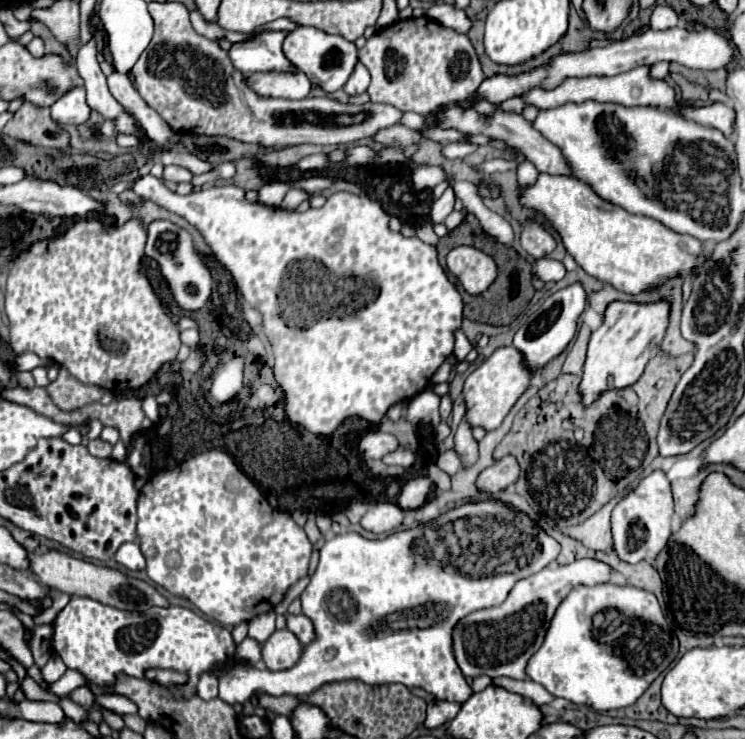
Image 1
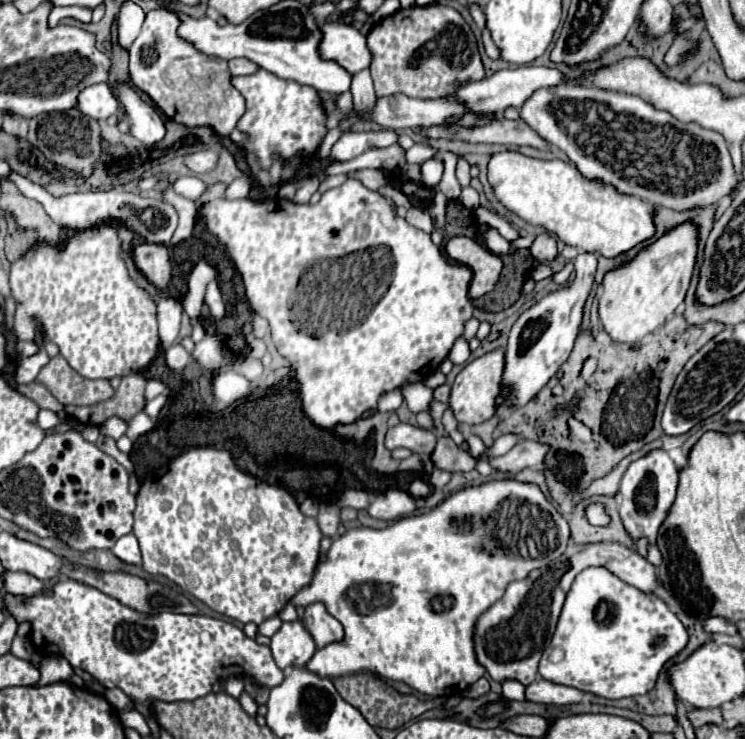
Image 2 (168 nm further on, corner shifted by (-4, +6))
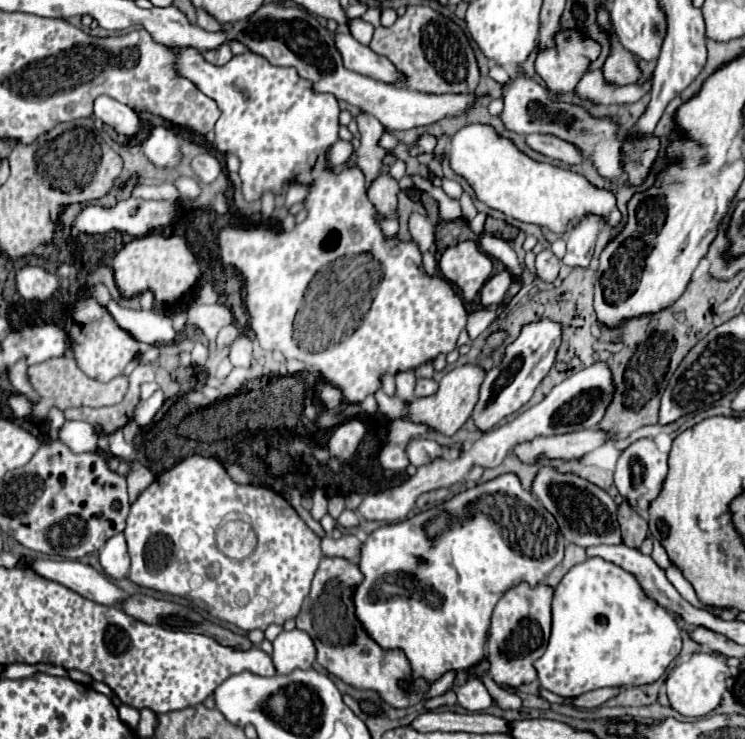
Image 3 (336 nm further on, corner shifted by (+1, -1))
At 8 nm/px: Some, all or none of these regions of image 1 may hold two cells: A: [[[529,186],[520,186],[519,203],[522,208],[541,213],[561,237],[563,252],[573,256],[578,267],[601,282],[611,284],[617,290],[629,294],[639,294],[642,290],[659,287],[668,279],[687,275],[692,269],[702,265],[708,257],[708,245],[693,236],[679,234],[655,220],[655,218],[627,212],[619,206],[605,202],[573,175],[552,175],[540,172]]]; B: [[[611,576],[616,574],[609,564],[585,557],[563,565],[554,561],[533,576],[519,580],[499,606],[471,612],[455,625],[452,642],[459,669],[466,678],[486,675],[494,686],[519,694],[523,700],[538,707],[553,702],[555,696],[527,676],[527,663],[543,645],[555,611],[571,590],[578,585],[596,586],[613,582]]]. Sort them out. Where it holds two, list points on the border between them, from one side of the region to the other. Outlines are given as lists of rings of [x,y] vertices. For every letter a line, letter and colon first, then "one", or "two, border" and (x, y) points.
A: one
B: two, border (528, 677), (514, 679), (512, 677), (497, 676), (492, 679)

